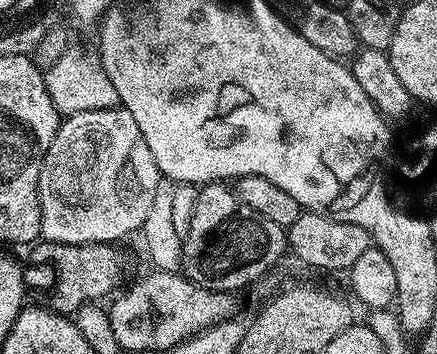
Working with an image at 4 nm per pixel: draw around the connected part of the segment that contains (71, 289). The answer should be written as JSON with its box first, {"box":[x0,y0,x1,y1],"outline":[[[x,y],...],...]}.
{"box":[34,241,121,317],"outline":[[[47,241],[37,242],[34,247],[37,261],[49,263],[53,273],[56,274],[56,284],[52,287],[52,296],[46,300],[47,306],[57,315],[72,317],[81,307],[104,301],[100,299],[107,300],[121,286],[119,285],[120,251],[118,248],[119,246],[110,243],[66,245]]]}

